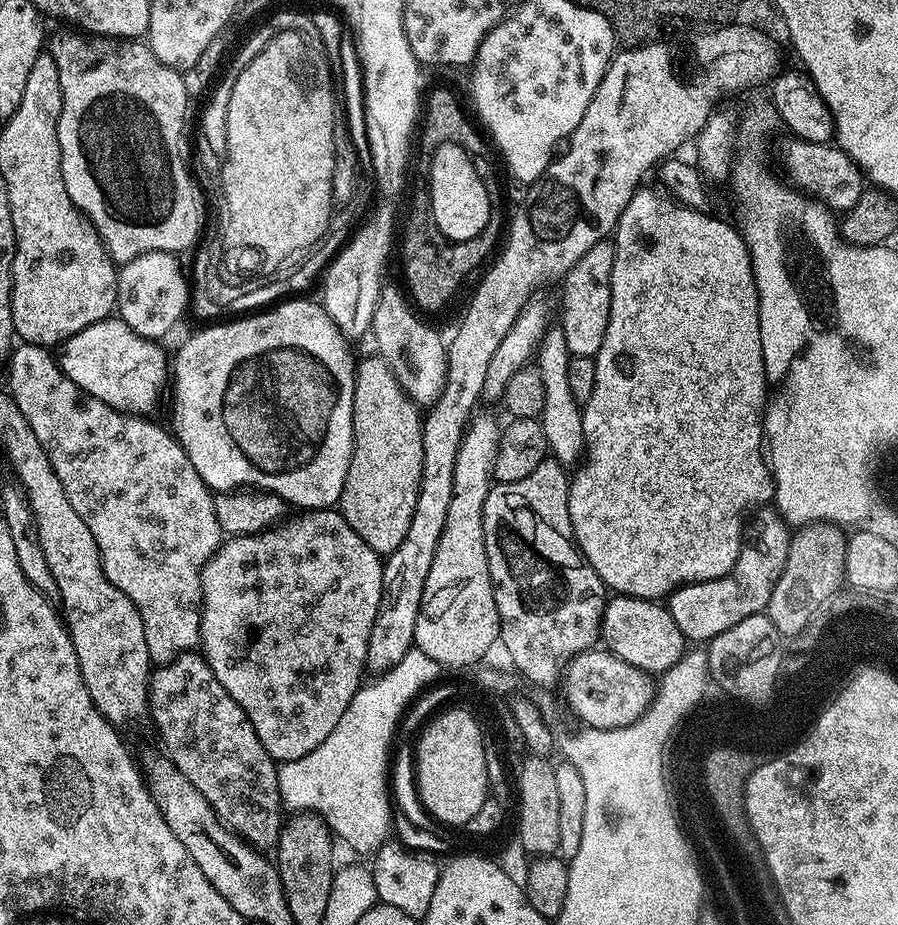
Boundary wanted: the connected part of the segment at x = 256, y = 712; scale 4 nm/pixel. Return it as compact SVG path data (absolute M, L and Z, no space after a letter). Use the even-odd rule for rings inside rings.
M335 507L313 508L296 515L300 516L294 517L293 520L285 519L279 526L255 532L253 536L234 536L225 539L200 571L200 585L204 599L200 610L199 647L202 649L202 655L208 661L210 670L214 670L214 678L218 678L222 686L226 686L226 694L230 694L230 698L234 698L234 702L242 706L246 718L250 718L250 726L254 726L254 734L258 734L258 742L266 746L268 753L277 762L297 760L310 754L310 750L322 746L322 742L330 738L330 730L338 726L342 714L346 714L350 702L356 699L356 692L362 686L362 681L365 679L363 676L366 676L370 630L374 626L374 618L382 602L384 577L384 565L380 555L370 550L370 546L366 546L366 542L362 542L358 534L354 534L346 518Z

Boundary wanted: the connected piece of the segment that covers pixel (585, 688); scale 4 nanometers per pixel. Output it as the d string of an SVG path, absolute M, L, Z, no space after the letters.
M589 650L575 656L563 677L568 704L585 720L588 728L625 728L638 720L654 699L654 680L649 673L630 666L607 650Z

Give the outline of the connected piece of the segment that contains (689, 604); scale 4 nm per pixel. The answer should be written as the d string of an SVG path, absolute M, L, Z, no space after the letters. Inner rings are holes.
M764 506L757 512L760 513L753 520L751 517L742 537L738 562L729 572L722 578L686 584L667 597L668 613L678 622L678 630L682 630L685 641L713 640L722 630L738 626L742 618L761 615L767 609L770 594L774 594L774 586L786 566L792 538L789 525L775 507Z

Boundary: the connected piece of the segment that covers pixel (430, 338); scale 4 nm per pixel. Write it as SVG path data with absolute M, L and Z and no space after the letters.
M391 286L382 288L379 304L372 315L370 334L374 336L377 353L390 366L394 378L412 403L431 406L444 389L448 365L447 345L445 339L420 320L411 309L413 307L402 290L400 292Z

